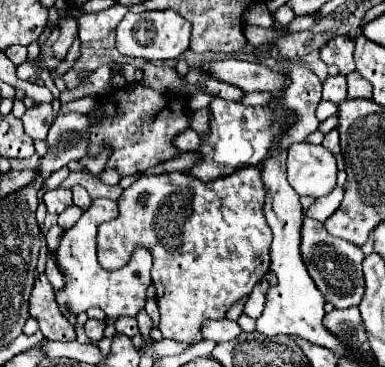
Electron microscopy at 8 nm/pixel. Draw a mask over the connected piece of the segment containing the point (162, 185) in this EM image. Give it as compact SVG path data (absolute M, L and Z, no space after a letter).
M261 167L239 169L237 173L225 177L225 181L213 181L213 185L201 185L201 181L193 181L187 173L163 173L155 177L143 175L119 197L119 217L99 227L97 255L99 263L109 271L121 269L129 261L133 247L145 245L151 249L151 275L157 289L161 315L159 329L165 339L175 339L189 345L203 341L201 325L207 319L223 319L229 307L237 299L249 295L269 271L271 233L263 217L265 187L261 185L259 173Z

